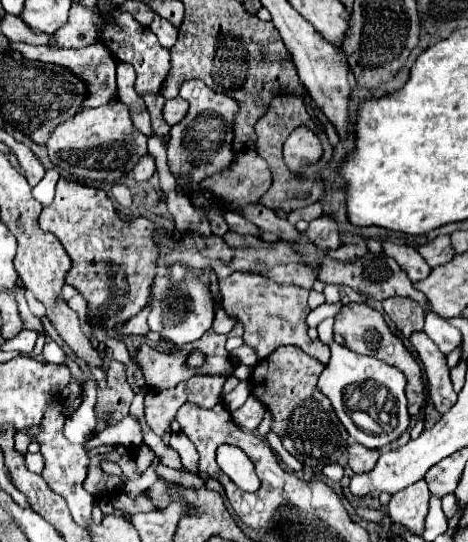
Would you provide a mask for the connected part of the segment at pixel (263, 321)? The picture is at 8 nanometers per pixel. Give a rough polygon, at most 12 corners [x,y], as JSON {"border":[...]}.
{"border":[[235,272],[223,308],[259,360],[277,342],[323,366],[329,346],[307,336],[309,290]]}

